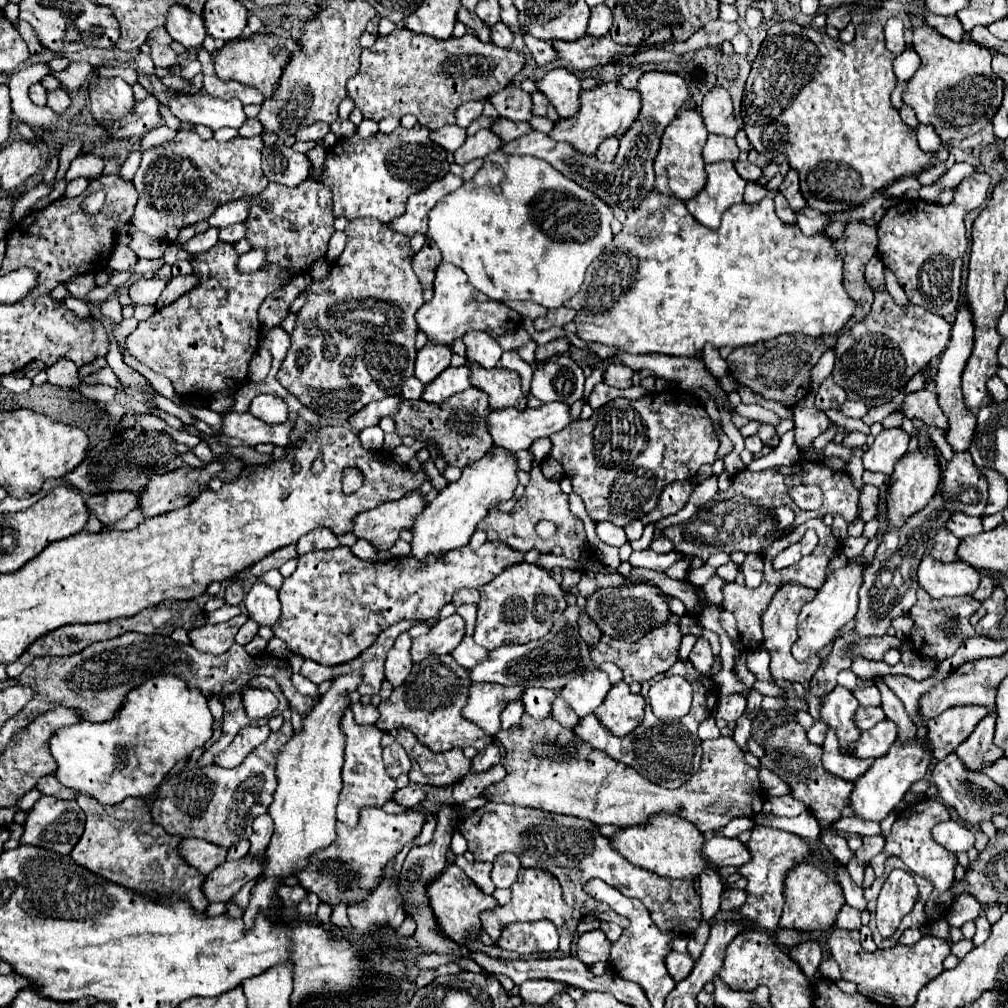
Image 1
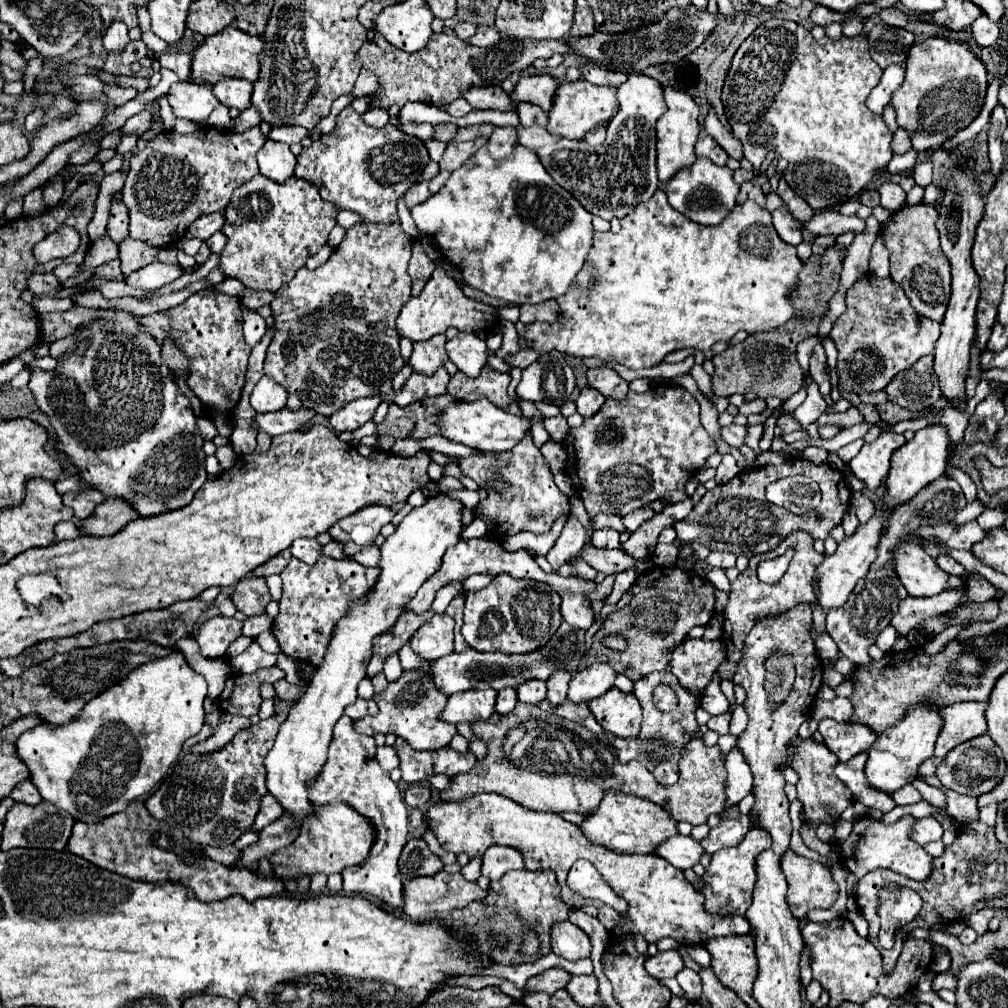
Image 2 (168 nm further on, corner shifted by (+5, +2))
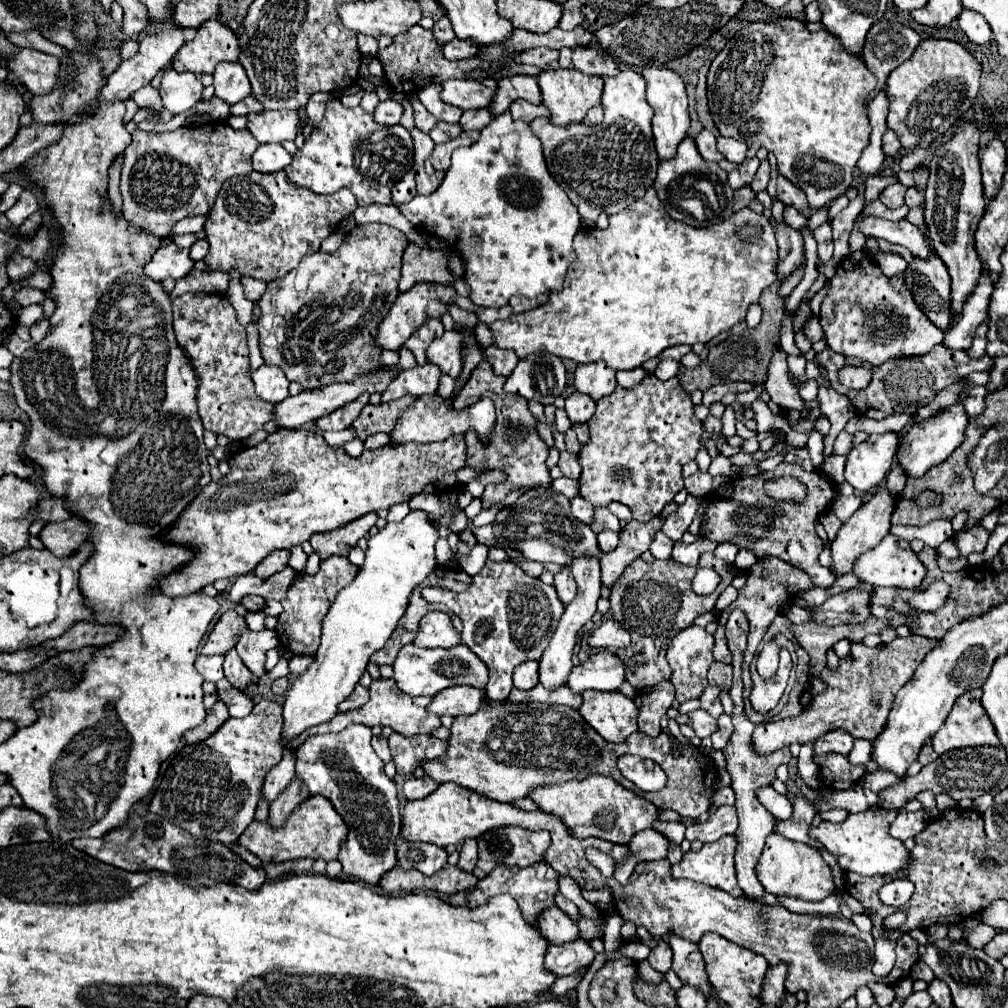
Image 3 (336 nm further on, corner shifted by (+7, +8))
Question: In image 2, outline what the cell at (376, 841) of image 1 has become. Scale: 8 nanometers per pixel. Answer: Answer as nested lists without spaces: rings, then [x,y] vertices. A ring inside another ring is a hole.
[[[344,802],[316,806],[316,814],[304,820],[304,826],[306,828],[290,846],[280,848],[270,856],[270,862],[280,880],[312,876],[316,872],[330,876],[340,874],[346,866],[358,866],[368,856],[368,850],[372,848],[372,838],[376,836],[376,832],[372,832],[368,818],[364,818],[360,812],[352,810],[352,806]]]

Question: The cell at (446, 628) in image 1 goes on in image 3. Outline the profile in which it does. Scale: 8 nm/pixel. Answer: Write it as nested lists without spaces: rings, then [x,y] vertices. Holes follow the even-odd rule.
[[[430,612],[422,618],[414,644],[420,648],[452,648],[462,642],[448,614]]]

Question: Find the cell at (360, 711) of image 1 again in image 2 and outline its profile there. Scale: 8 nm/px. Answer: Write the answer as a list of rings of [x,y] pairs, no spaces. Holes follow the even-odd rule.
[[[358,698],[354,704],[346,706],[346,712],[344,712],[344,714],[350,716],[352,720],[360,720],[360,718],[364,718],[364,716],[374,716],[374,714],[378,714],[378,706],[376,706],[374,700],[362,700],[362,698]]]

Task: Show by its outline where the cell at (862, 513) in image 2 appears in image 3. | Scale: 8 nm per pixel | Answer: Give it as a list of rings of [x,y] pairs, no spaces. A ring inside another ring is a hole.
[[[974,526],[974,528],[966,530],[966,532],[958,532],[952,540],[960,548],[960,554],[968,556],[972,552],[980,554],[986,548],[988,538],[990,538],[990,534],[982,526]]]

